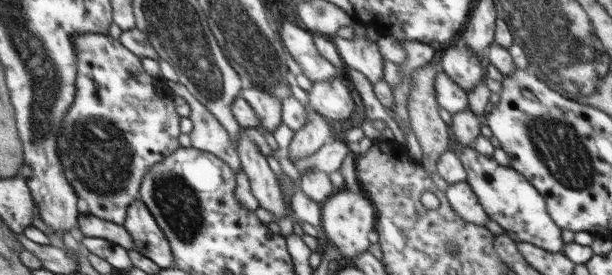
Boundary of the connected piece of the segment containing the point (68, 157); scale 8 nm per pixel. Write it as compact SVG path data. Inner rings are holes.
M87 32L82 36L77 36L74 40L75 51L77 52L78 75L74 81L75 99L68 109L68 114L62 122L62 132L58 136L58 150L60 150L60 160L62 161L64 174L70 186L79 198L84 198L88 203L90 214L102 218L102 220L114 222L114 224L124 225L124 220L127 215L127 208L133 200L140 199L139 188L141 187L142 179L147 173L147 170L157 162L164 160L169 154L172 154L180 145L178 136L181 133L181 117L176 113L172 98L168 96L158 96L158 84L152 76L149 76L144 70L141 58L136 56L130 49L126 48L118 39L110 37L109 34L98 32Z

